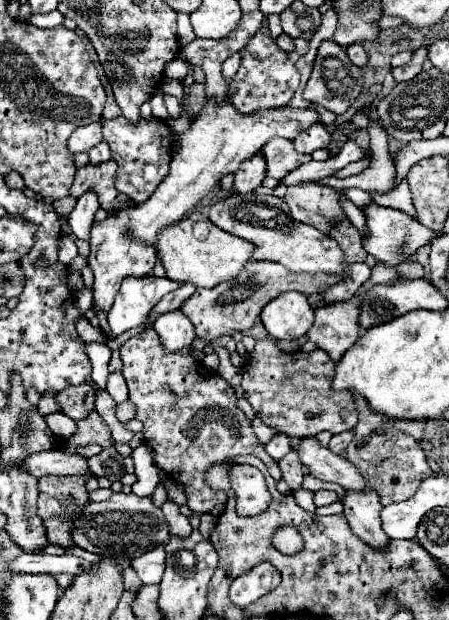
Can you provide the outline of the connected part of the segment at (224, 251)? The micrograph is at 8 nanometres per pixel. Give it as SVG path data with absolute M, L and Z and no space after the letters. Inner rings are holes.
M193 213L189 217L183 217L181 221L177 221L177 225L169 225L169 227L161 229L157 235L155 249L157 249L157 257L161 259L161 263L167 271L167 277L171 281L193 283L197 287L211 289L217 283L235 277L235 273L239 273L239 269L243 269L243 265L251 259L253 245L249 245L247 241L243 241L227 231L221 231L205 215ZM197 223L207 223L205 237L195 235Z

